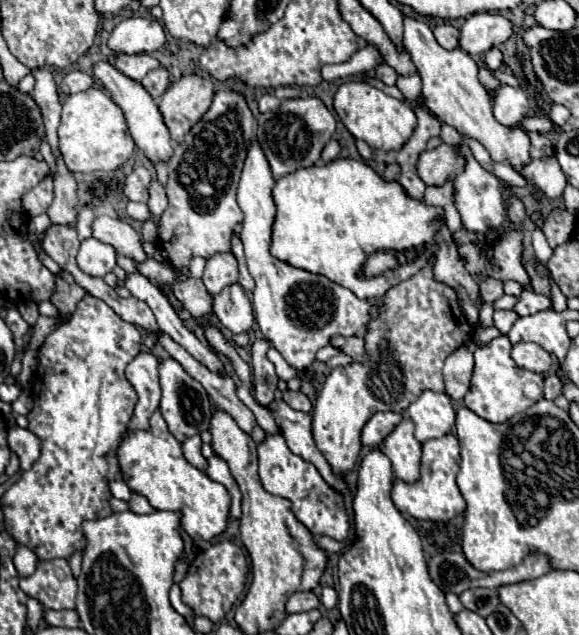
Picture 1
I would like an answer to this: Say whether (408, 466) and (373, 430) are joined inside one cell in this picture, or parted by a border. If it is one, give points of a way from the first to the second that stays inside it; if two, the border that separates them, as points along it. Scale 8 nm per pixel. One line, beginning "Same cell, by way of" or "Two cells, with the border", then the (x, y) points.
Two cells, with the border (380, 446), (385, 441), (385, 438), (395, 429), (395, 426), (397, 426), (397, 424), (401, 422), (403, 416)

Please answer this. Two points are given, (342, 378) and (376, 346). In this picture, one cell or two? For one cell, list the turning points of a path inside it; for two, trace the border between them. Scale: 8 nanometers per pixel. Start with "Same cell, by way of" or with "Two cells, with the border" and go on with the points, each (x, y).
Same cell, by way of (342, 387), (352, 387)

